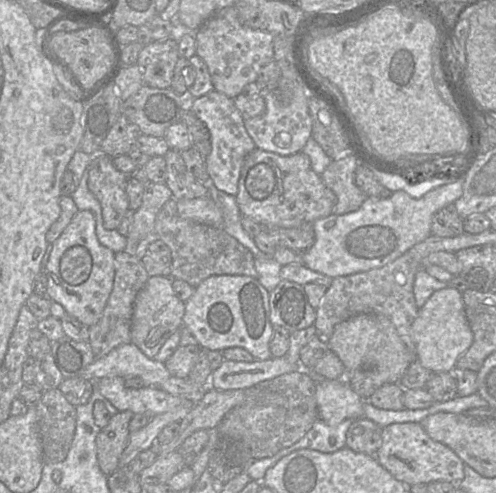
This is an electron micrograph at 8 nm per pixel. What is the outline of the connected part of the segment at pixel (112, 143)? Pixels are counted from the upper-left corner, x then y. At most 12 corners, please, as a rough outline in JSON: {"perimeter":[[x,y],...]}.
{"perimeter":[[121,113],[100,144],[112,158],[128,154],[140,134]]}

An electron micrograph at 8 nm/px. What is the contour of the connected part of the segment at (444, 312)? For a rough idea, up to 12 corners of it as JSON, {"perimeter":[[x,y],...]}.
{"perimeter":[[446,287],[411,325],[415,358],[451,372],[473,343],[462,293]]}

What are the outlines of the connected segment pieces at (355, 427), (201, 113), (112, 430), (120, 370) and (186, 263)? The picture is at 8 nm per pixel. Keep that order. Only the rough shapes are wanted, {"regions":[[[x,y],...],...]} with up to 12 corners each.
{"regions":[[[365,417],[346,434],[346,447],[375,456],[383,427]],[[215,90],[189,100],[210,133],[205,158],[217,189],[236,196],[256,149],[233,99]],[[119,411],[97,435],[99,466],[108,477],[128,445],[132,411]],[[131,342],[96,358],[80,377],[138,376],[159,387],[172,375]],[[168,200],[155,231],[170,277],[257,278],[253,253],[222,227],[179,216]]]}

